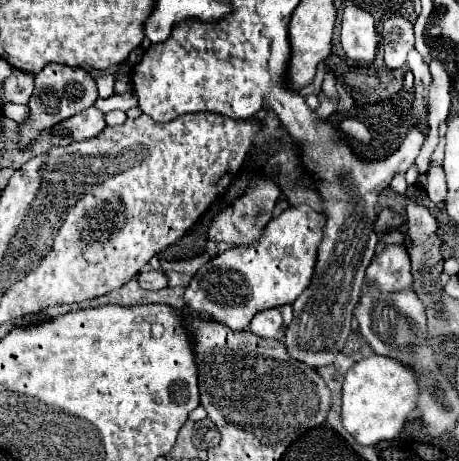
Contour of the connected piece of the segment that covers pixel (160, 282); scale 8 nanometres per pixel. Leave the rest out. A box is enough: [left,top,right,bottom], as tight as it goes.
[139,271,167,291]

